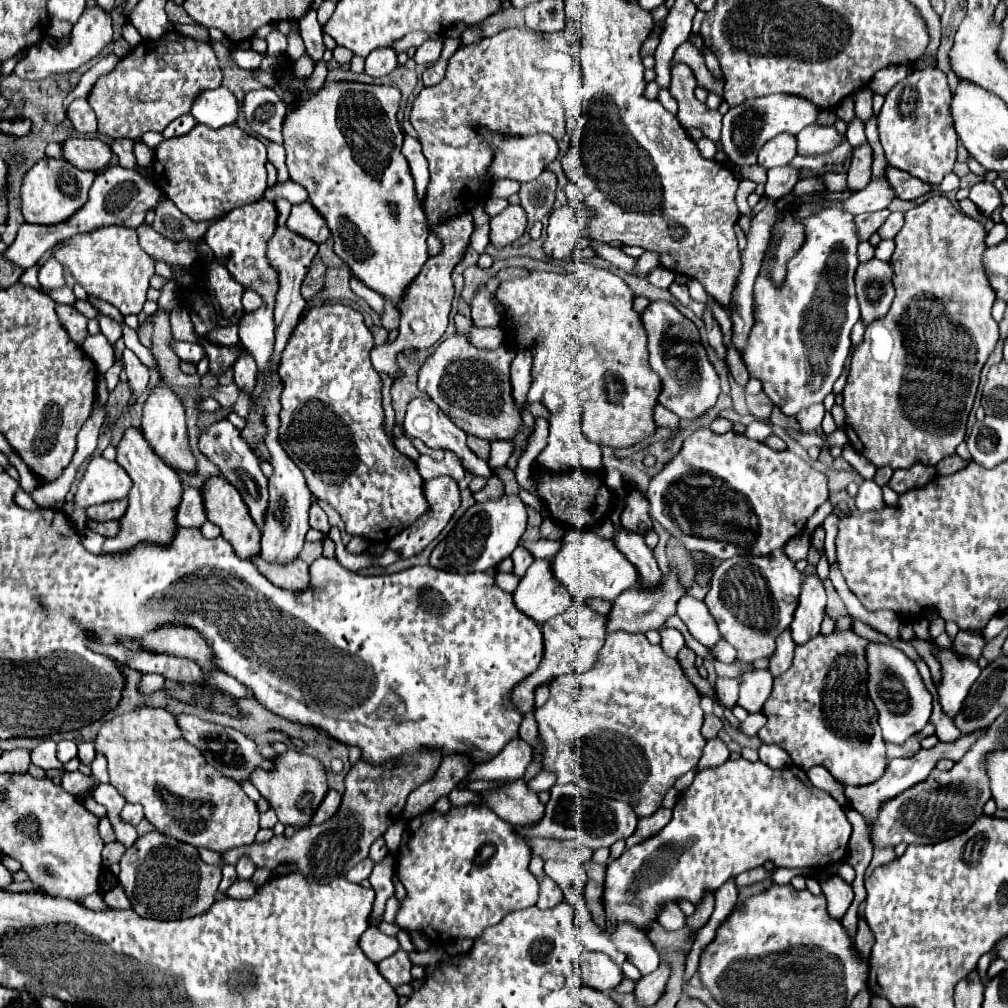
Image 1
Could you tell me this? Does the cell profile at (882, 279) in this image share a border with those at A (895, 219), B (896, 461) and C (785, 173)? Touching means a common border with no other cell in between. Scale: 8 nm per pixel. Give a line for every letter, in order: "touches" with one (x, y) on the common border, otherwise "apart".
A: apart
B: touches (892, 298)
C: apart

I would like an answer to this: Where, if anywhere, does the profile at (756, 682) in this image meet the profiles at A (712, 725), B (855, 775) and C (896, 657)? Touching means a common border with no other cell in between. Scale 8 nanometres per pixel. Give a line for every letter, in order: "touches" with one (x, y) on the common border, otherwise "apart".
A: apart
B: touches (770, 693)
C: apart

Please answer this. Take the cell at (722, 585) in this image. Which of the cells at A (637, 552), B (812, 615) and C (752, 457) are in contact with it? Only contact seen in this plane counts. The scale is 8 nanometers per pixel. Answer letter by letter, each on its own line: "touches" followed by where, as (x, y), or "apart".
A: apart
B: touches (798, 600)
C: touches (752, 554)

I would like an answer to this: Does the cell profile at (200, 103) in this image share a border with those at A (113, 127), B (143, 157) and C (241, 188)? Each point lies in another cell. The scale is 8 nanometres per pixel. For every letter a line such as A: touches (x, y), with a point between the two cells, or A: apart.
A: touches (200, 92)
B: apart
C: touches (217, 127)

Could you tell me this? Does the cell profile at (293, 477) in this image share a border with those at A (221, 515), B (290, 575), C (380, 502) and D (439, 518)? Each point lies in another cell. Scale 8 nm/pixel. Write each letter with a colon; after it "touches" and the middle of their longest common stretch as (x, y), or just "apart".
A: touches (260, 540)
B: touches (276, 560)
C: touches (280, 442)
D: apart

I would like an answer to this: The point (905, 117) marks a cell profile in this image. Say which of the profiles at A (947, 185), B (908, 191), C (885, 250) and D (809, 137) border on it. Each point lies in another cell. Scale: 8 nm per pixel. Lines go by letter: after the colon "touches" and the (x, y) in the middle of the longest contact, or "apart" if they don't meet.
A: touches (943, 177)
B: touches (913, 175)
C: apart
D: apart

